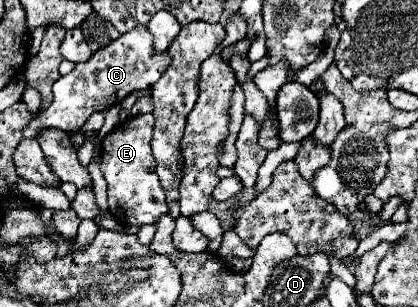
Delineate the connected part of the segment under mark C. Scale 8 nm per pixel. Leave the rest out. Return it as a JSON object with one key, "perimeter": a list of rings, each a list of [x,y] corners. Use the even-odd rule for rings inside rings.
{"perimeter":[[[137,24],[135,30],[119,36],[109,46],[97,50],[91,56],[91,60],[87,60],[85,64],[77,64],[67,76],[61,76],[53,84],[51,106],[29,122],[23,136],[35,138],[43,128],[61,128],[61,130],[81,128],[93,112],[103,112],[119,104],[125,96],[129,96],[135,90],[151,88],[169,68],[169,64],[171,64],[169,52],[155,52],[153,34],[143,24]]]}

